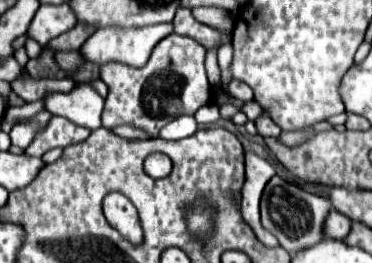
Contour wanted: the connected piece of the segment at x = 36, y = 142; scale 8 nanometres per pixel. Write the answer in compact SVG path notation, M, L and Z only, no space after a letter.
M53 115L47 127L33 139L33 143L25 149L31 157L41 157L45 151L55 147L69 147L75 143L81 143L89 137L89 129L71 123L65 117Z

